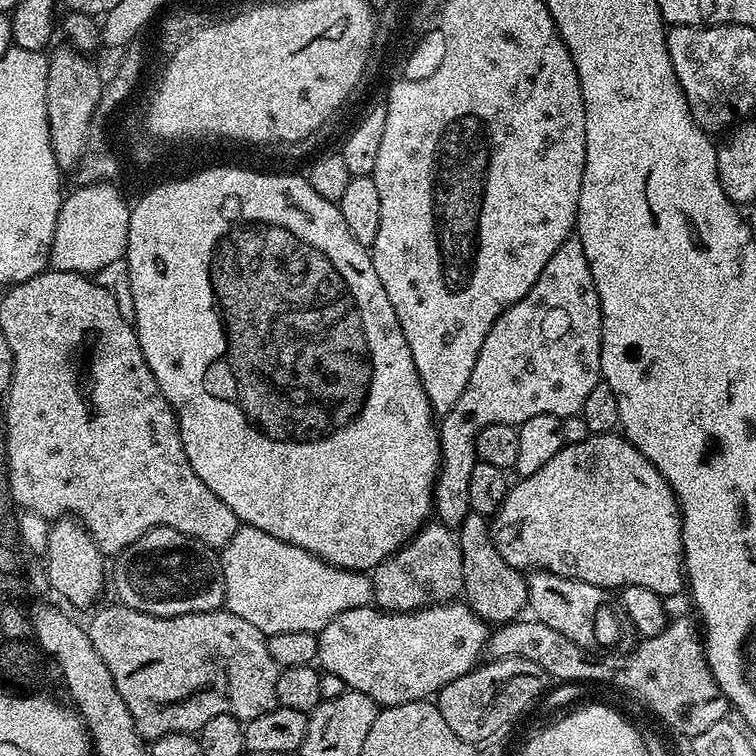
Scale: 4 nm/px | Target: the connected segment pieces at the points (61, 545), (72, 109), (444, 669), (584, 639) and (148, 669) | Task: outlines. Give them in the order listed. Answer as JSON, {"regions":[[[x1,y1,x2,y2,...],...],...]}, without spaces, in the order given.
{"regions":[[[61,517,49,528,51,530,46,542,46,560,44,560,49,587,78,608,92,605,104,588,105,555,90,538,83,524,73,517]],[[64,46,48,56,48,77,46,78,48,133,56,164,62,170,74,169,90,144,88,143,88,127,94,124,102,76,100,80,99,70,88,60,90,59,85,58,71,46]],[[449,602,416,612,385,612,375,606,338,614,318,633,319,667,338,674,353,692,366,694,378,706,435,697,450,682,481,663,490,628,467,603]],[[533,571,527,577,528,608,531,615,546,626,566,634,570,642,589,650,612,650,620,640,620,624,612,613,609,593,590,582,555,576,552,572]],[[113,602,109,608,102,609,89,624,86,624,86,631,94,650,102,658,102,662,106,662,106,670,110,670,110,678,114,678,114,686,118,686,118,694,122,694,122,702,126,702,126,706,130,710,130,718,134,718,134,726,138,726,138,734,144,737,145,741,151,742,175,732,199,733,200,728,206,726,206,722,210,722,210,718,216,717,217,714,230,714,242,722,247,722,258,718,258,714,266,714,278,706,276,687,280,667,274,662,274,658,270,658,268,637,262,630,258,630,258,626,250,626,250,622,246,622,246,618,238,618,238,614,233,612,217,610,198,614,182,614,181,616,155,616,146,614,142,610,127,608,125,604,119,602]]]}

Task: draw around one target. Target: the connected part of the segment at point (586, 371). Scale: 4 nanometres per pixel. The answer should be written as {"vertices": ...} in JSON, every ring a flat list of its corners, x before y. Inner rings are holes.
{"vertices":[[569,238,566,242,562,242,562,246,558,246,554,258,550,258,550,262,546,262,546,270,542,270,542,274,538,274,538,282,534,282,532,289,521,300,514,302,514,306,507,308,494,322,494,326,490,326,490,334,486,334,486,342,482,342,482,350,478,350,478,362,474,362,474,370,470,373,470,382,466,382,466,390,462,390,462,398,458,398,458,402,454,402,454,410,447,412,439,421,440,472,436,475,434,489,434,516,437,521,444,524,448,529,456,530,459,529,462,522,466,522,469,512,472,511,470,506,470,470,474,470,474,466,478,462,478,437,480,432,495,424,518,426,543,412,561,418,577,415,582,410,590,390,594,390,594,386,602,383,600,375,601,354,602,310,598,302,598,290,594,286,594,278,590,274,590,266,586,262,586,250,582,250,582,242,579,238]]}

